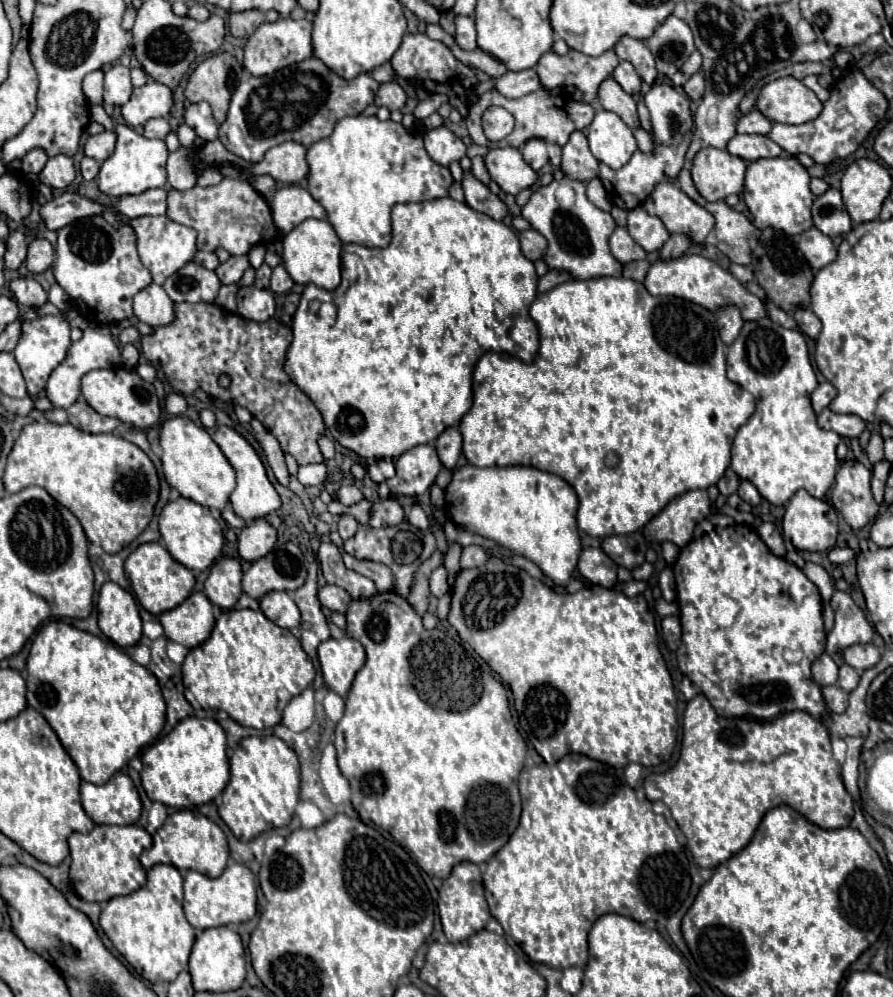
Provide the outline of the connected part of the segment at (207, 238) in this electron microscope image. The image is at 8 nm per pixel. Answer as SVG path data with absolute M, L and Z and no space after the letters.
M217 166L223 180L217 186L193 186L191 190L169 190L167 216L179 224L197 230L197 248L213 252L215 248L225 248L233 256L247 254L259 242L275 242L279 232L273 224L273 216L267 200L245 180L241 180L241 168L237 166Z

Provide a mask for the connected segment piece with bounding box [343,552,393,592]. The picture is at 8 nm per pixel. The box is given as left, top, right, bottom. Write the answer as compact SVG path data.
M343 552L343 560L345 560L345 566L371 578L377 586L379 592L389 592L393 588L393 574L391 570L385 566L385 564L379 564L379 562L367 562L367 560L357 560L349 554Z

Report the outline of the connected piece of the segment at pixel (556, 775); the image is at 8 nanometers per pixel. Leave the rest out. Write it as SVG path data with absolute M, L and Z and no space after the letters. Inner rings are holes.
M567 754L555 766L541 764L541 766L533 766L533 768L523 768L521 776L519 776L519 792L521 792L521 800L523 800L521 822L519 822L517 830L511 834L509 842L491 860L487 860L487 866L485 866L485 872L483 872L483 886L485 886L485 898L487 898L487 904L489 904L491 916L499 920L505 934L509 934L521 946L521 950L531 958L531 962L545 964L545 966L551 966L551 968L557 968L557 970L571 968L571 966L585 968L587 958L589 958L587 934L589 934L593 922L599 916L621 914L621 916L633 918L633 920L643 924L647 920L657 922L661 918L669 918L681 908L681 888L683 888L683 900L687 898L689 888L691 888L687 854L685 854L683 846L677 842L677 836L675 836L673 828L667 824L667 820L661 814L655 814L651 810L651 802L649 800L645 800L645 802L637 800L635 790L625 782L623 770L601 764L601 762L591 760L583 754Z

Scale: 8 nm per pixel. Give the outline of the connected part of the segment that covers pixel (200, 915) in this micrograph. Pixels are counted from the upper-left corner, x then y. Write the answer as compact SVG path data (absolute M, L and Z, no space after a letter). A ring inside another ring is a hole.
M229 864L219 878L203 876L195 870L185 874L185 898L183 908L189 924L193 928L205 930L213 926L225 924L241 924L249 922L257 914L257 890L255 890L255 876L243 864Z

